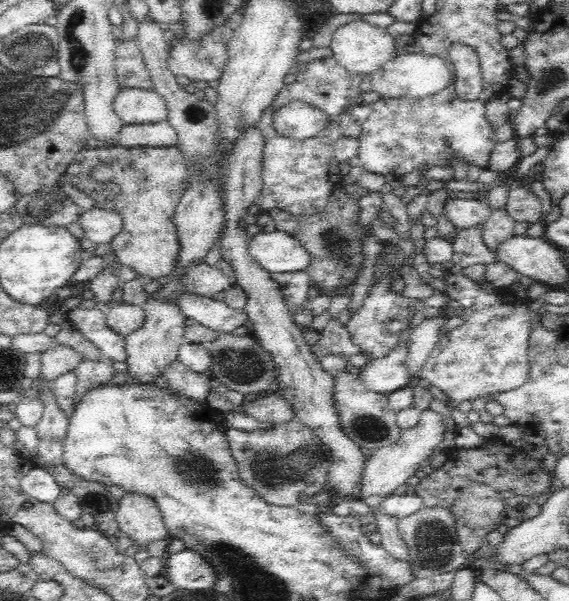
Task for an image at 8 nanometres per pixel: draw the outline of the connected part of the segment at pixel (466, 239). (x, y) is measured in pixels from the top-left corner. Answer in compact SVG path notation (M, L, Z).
M483 225L462 229L454 241L452 262L462 270L475 264L488 265L499 262L494 251L490 251L482 241Z

